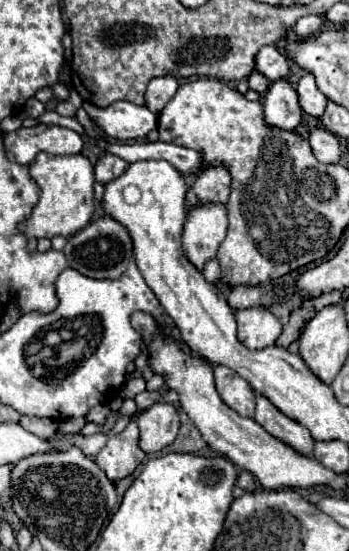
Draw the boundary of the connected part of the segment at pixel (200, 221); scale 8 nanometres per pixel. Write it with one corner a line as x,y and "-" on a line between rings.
203,205
187,213
183,229
183,253
203,271
205,263
217,253
217,247
227,235
227,211
225,205

